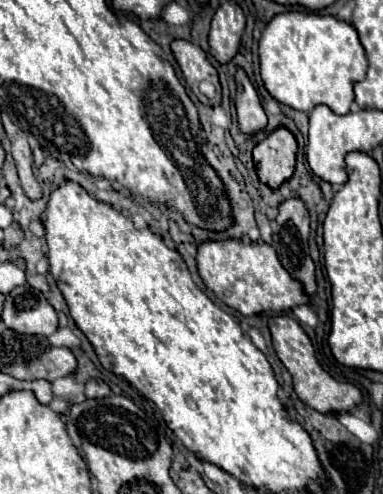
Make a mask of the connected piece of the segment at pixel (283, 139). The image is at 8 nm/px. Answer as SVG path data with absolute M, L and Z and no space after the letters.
M285 126L275 128L253 148L253 162L261 182L271 188L279 188L293 176L295 170L297 140Z

